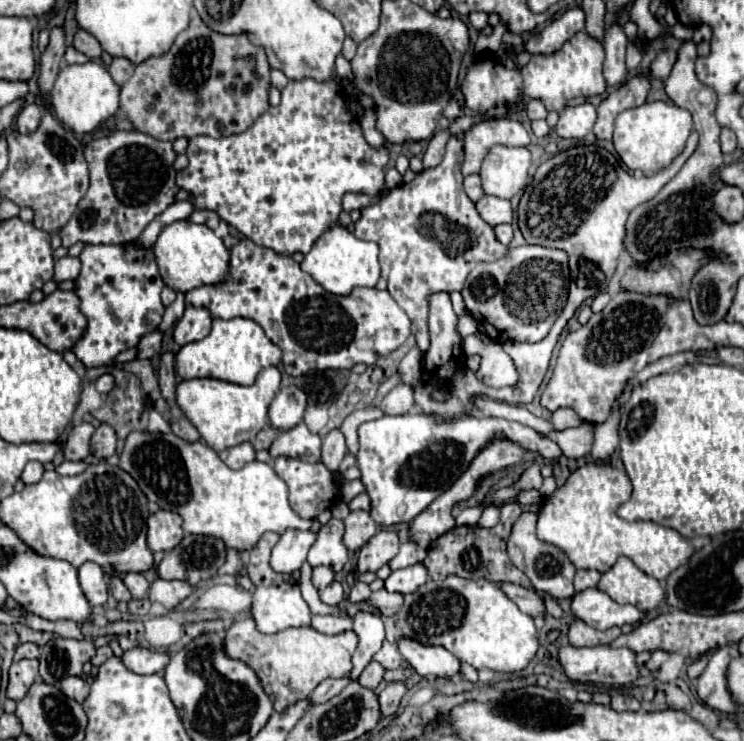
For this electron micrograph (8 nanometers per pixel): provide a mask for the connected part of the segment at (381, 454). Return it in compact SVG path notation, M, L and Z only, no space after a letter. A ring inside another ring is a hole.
M403 414L403 416L381 416L365 422L357 430L359 454L357 466L361 470L361 482L367 496L371 498L371 518L375 524L389 526L399 522L411 522L423 512L441 492L445 492L461 472L469 466L469 460L489 442L489 438L501 434L519 442L525 450L535 450L543 458L557 462L561 448L517 422L501 418L459 418L459 420L437 420L425 414Z

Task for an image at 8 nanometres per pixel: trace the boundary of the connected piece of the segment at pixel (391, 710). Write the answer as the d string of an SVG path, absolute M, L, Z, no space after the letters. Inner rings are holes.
M393 682L393 684L385 686L385 690L379 694L379 708L381 708L383 718L393 716L397 712L405 692L407 692L407 688L403 682Z

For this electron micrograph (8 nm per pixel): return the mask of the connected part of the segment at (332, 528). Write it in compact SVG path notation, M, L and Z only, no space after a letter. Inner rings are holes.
M331 518L325 526L321 526L315 544L309 550L307 562L315 566L327 566L333 572L341 572L349 560L349 552L343 546L343 522Z

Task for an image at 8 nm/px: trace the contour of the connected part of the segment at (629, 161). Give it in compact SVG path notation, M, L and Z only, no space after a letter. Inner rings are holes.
M645 102L643 106L625 110L621 112L621 116L617 116L613 144L621 160L631 170L659 172L667 168L683 152L691 130L693 130L693 120L687 110L665 102Z

